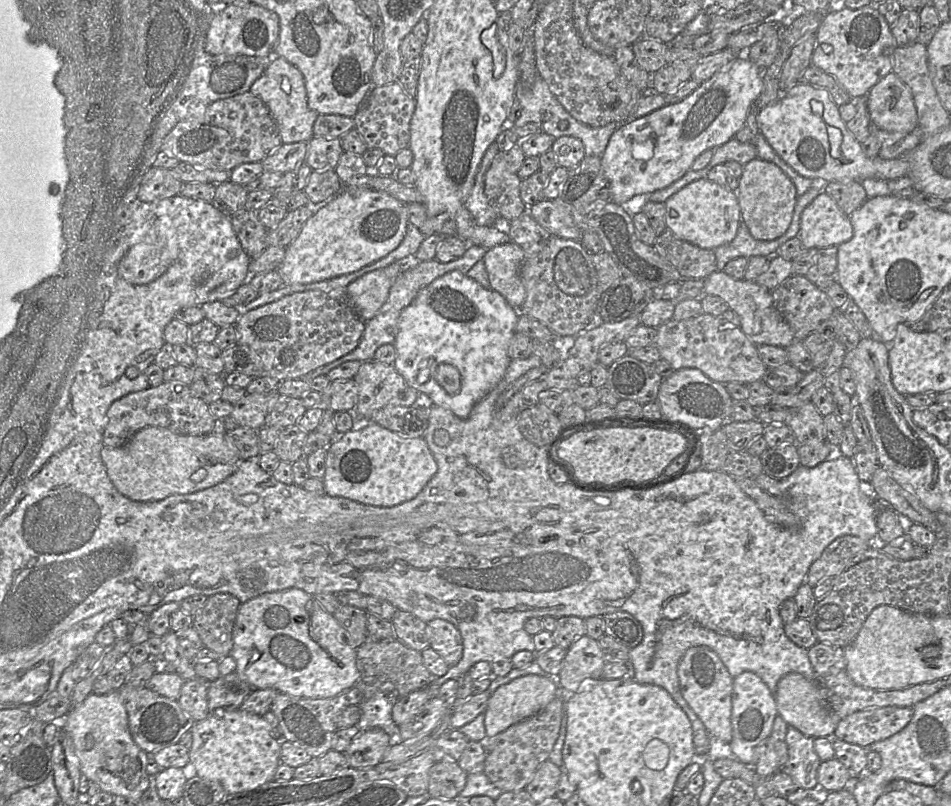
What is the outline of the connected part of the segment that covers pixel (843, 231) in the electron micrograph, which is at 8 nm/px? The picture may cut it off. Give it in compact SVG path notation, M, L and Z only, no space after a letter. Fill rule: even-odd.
M825 192L815 197L801 213L798 237L805 249L838 246L852 236L850 216Z

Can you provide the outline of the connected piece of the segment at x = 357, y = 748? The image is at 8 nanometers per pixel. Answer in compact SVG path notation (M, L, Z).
M374 727L360 732L345 750L344 755L351 768L371 768L382 761L390 745L390 736L383 729Z

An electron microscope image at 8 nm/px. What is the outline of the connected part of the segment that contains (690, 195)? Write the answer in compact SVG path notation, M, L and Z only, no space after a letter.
M706 177L687 184L664 204L666 229L675 237L704 249L714 250L731 242L741 222L737 192L707 180Z

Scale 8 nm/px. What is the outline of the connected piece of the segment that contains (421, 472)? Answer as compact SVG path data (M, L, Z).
M364 421L355 430L337 435L326 449L325 474L322 479L324 493L366 505L393 507L409 501L420 493L437 472L437 463L422 437L403 437L374 422Z

